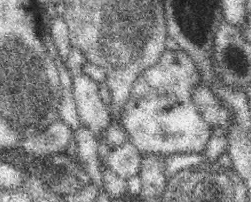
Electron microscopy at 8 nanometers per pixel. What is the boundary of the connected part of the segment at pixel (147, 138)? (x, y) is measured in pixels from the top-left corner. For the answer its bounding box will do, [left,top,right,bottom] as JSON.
[121,50,211,156]

